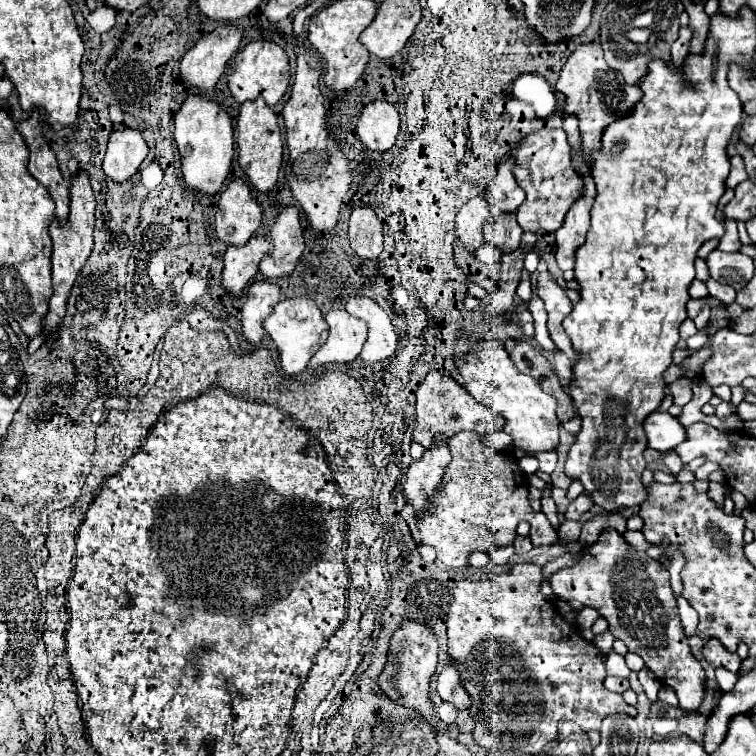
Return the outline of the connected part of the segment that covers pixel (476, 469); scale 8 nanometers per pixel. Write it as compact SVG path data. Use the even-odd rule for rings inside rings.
M471 431L453 435L449 439L449 451L451 463L445 469L441 487L433 493L433 517L417 519L419 543L431 545L441 563L459 569L469 565L473 551L489 553L495 547L513 545L517 523L523 519L533 527L531 541L535 545L561 545L561 537L553 531L545 515L533 511L529 505L527 475L519 469L515 457L485 447L479 435ZM537 531L539 535L535 535Z

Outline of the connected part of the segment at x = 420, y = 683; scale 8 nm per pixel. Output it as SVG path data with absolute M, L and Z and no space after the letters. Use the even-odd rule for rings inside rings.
M405 621L403 627L399 631L395 631L395 635L391 639L389 659L387 659L383 673L379 675L379 687L387 697L391 697L393 701L397 701L405 707L417 709L421 715L425 715L429 719L431 725L435 725L437 719L433 717L433 705L429 701L427 691L429 691L429 679L437 667L437 651L439 651L437 639L429 627L415 623L415 621Z

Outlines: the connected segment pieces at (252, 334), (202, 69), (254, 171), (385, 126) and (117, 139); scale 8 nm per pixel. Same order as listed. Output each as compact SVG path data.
M255 281L255 283L249 287L249 291L247 291L247 301L245 301L243 307L241 307L241 333L243 333L243 337L245 337L249 343L257 345L257 343L263 339L263 335L265 335L265 331L263 331L263 321L273 313L273 307L275 307L277 303L279 303L279 285L269 283L269 281Z
M221 25L205 33L181 59L181 81L201 93L213 91L227 61L237 51L241 35L241 29L233 25Z
M263 99L245 101L237 117L237 147L239 147L239 165L247 175L249 183L259 191L267 193L277 183L277 173L283 161L283 141L277 125L277 115Z
M373 101L365 105L357 121L357 133L361 143L371 151L391 149L399 133L397 109L387 101Z
M125 127L123 131L113 131L107 143L107 153L103 159L103 171L117 183L127 181L147 157L147 143L141 131Z

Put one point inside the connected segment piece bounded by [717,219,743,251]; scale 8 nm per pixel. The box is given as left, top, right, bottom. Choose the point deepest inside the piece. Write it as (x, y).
(730, 241)

